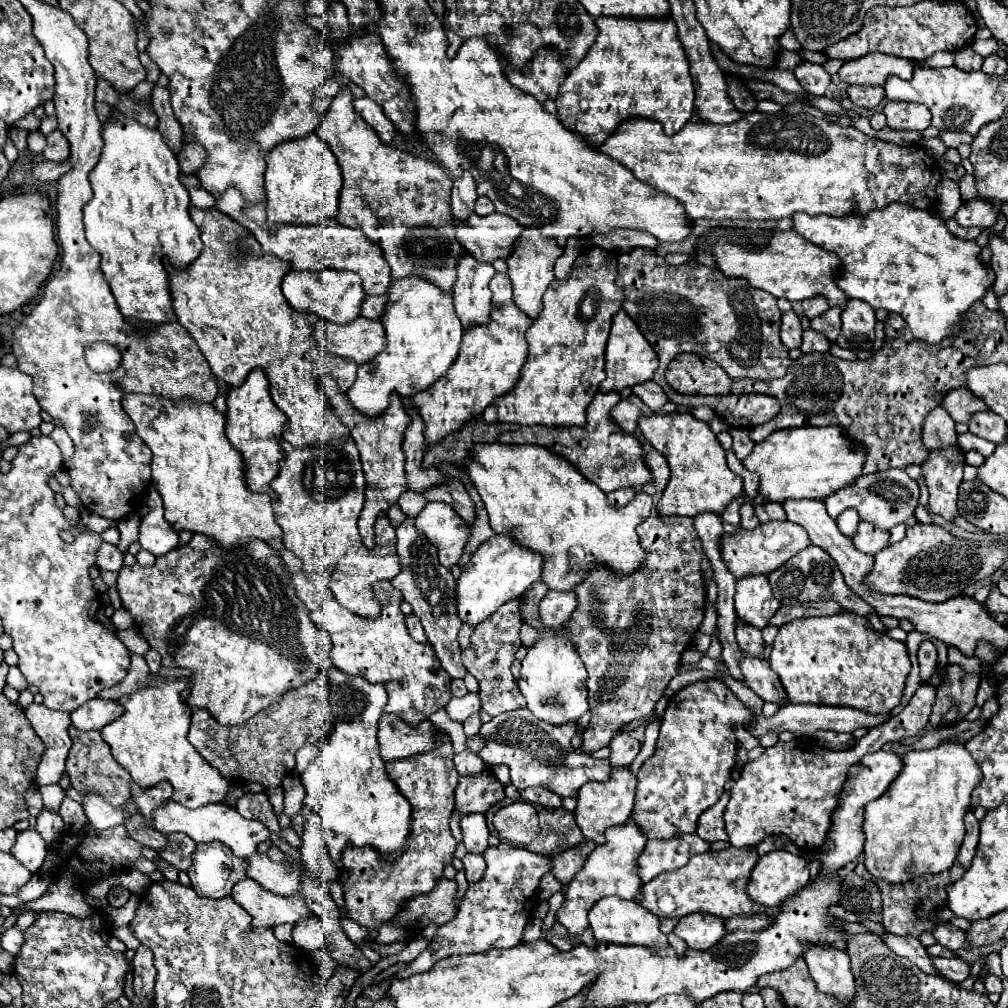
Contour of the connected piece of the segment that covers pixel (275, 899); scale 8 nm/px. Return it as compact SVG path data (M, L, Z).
M250 878L240 880L234 886L232 896L234 896L234 902L240 904L252 916L252 926L256 928L278 926L278 924L298 924L300 920L312 914L300 890L292 896L280 896L260 888L260 884Z

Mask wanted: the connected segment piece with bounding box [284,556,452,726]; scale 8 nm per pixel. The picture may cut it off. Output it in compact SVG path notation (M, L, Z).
M296 556L284 560L292 572L292 582L298 592L298 598L310 610L310 618L324 628L332 638L332 662L336 668L346 672L348 676L362 676L372 684L382 684L388 692L388 710L386 714L400 716L406 724L420 724L424 718L444 708L450 700L450 676L446 676L444 668L440 668L440 660L436 660L436 652L430 644L416 642L404 622L404 614L400 610L402 594L396 590L390 580L382 580L374 586L374 596L382 604L380 616L362 618L346 608L342 608L330 586L330 568L322 574L306 574L302 570L302 562Z

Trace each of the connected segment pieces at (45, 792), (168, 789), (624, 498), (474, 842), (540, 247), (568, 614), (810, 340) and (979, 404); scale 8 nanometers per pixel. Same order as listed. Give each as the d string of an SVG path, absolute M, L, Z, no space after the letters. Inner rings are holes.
M50 784L50 786L42 786L40 788L42 792L42 800L44 800L44 806L46 808L52 808L52 810L58 810L60 808L60 802L64 800L64 790L60 788L60 784Z
M162 780L158 786L150 786L150 788L142 788L136 782L132 782L130 792L132 792L132 802L138 806L142 816L152 816L156 804L162 804L164 800L168 800L172 796L172 786L166 780Z
M618 488L618 490L606 494L608 504L614 506L614 508L622 508L622 506L626 506L628 502L634 500L634 496L636 496L636 490L634 490L634 488Z
M466 814L460 822L464 846L468 852L484 852L488 846L488 826L484 814Z
M524 228L512 254L508 256L508 274L514 288L514 302L516 306L526 312L530 318L536 318L542 308L542 294L546 292L548 284L554 280L554 262L562 254L562 248L556 244L554 238L542 236L540 228Z
M548 590L548 594L540 600L540 624L538 640L528 648L526 658L522 660L520 670L520 692L528 702L528 710L552 724L562 724L580 718L588 712L588 690L586 690L586 668L580 660L576 644L568 640L568 622L572 620L572 612L576 610L576 594L574 592L558 592Z
M812 328L804 330L802 346L800 346L800 350L804 354L808 354L808 352L828 352L828 348L830 348L830 340L824 334L820 334L820 332L812 330Z
M962 386L944 396L942 408L954 418L954 422L968 422L974 412L986 410L988 406L980 398L972 396L972 392L968 392L968 388Z

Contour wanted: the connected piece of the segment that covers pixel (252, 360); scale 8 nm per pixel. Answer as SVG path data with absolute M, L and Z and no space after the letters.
M190 205L189 213L202 235L202 254L184 270L176 270L168 258L164 258L164 268L170 276L172 304L178 322L196 340L212 372L226 384L240 386L252 368L262 368L270 382L274 404L290 422L290 428L284 430L284 440L294 446L310 446L326 442L332 436L346 436L348 428L340 424L340 416L328 404L320 388L320 376L336 378L340 390L346 392L356 380L358 366L330 354L316 342L314 322L318 316L298 312L288 304L280 282L290 270L290 264L276 256L262 254L256 238L216 208L200 209Z

